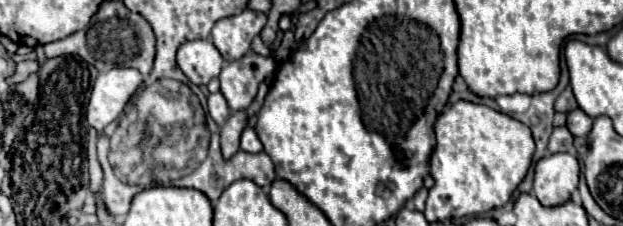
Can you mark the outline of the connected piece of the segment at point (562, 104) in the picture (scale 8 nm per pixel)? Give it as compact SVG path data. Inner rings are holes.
M565 88L565 90L561 92L561 96L557 98L557 102L555 102L555 112L569 114L569 112L573 112L575 108L577 108L577 100L575 100L575 96L573 96L571 88Z

